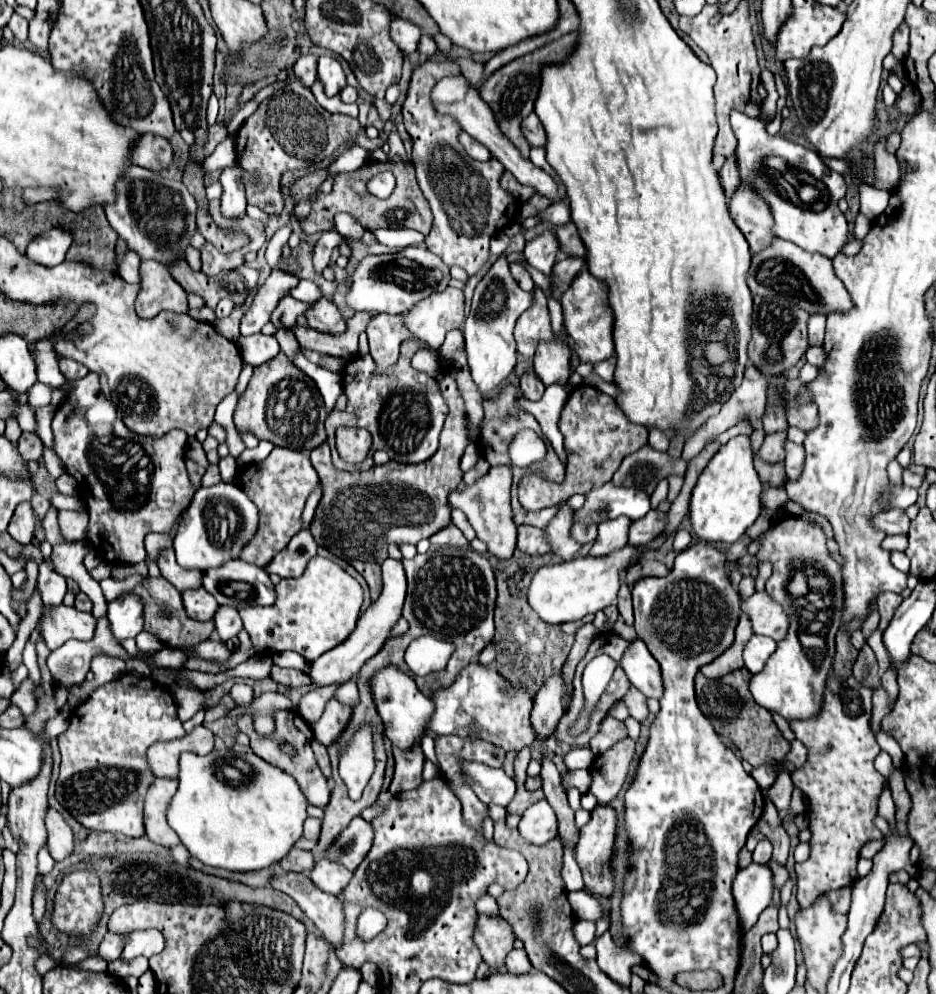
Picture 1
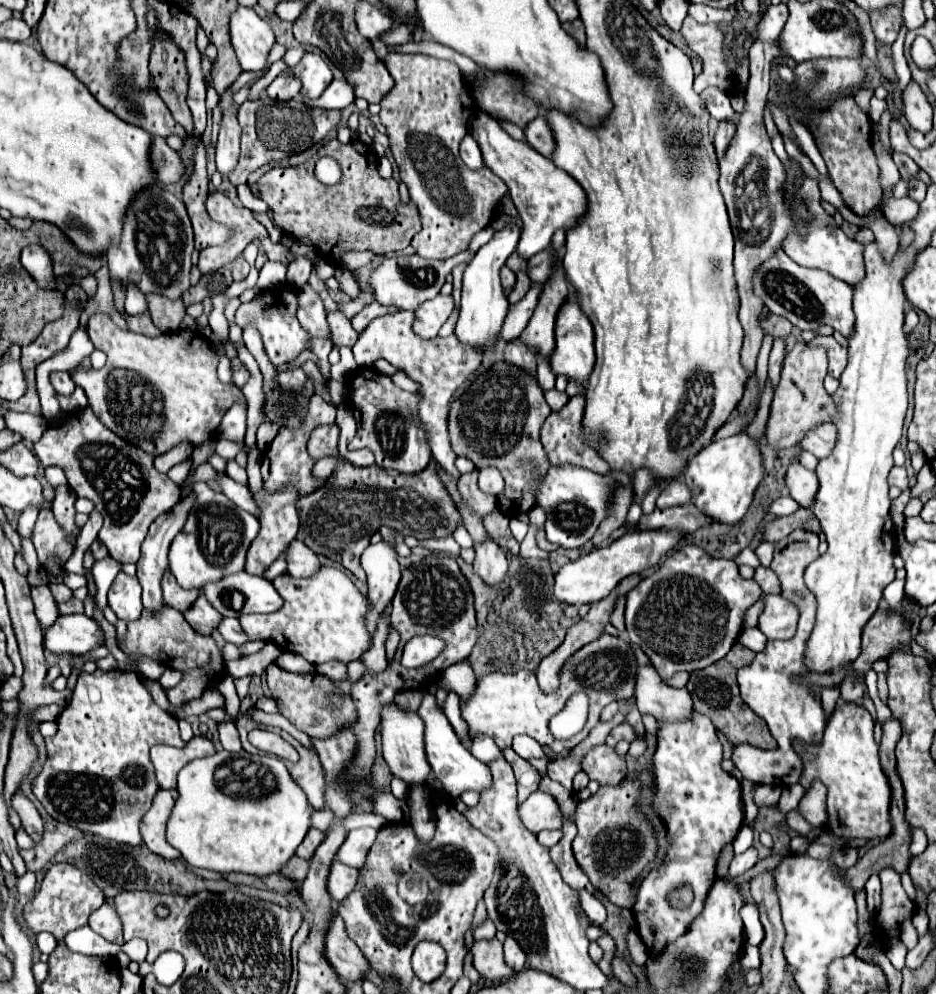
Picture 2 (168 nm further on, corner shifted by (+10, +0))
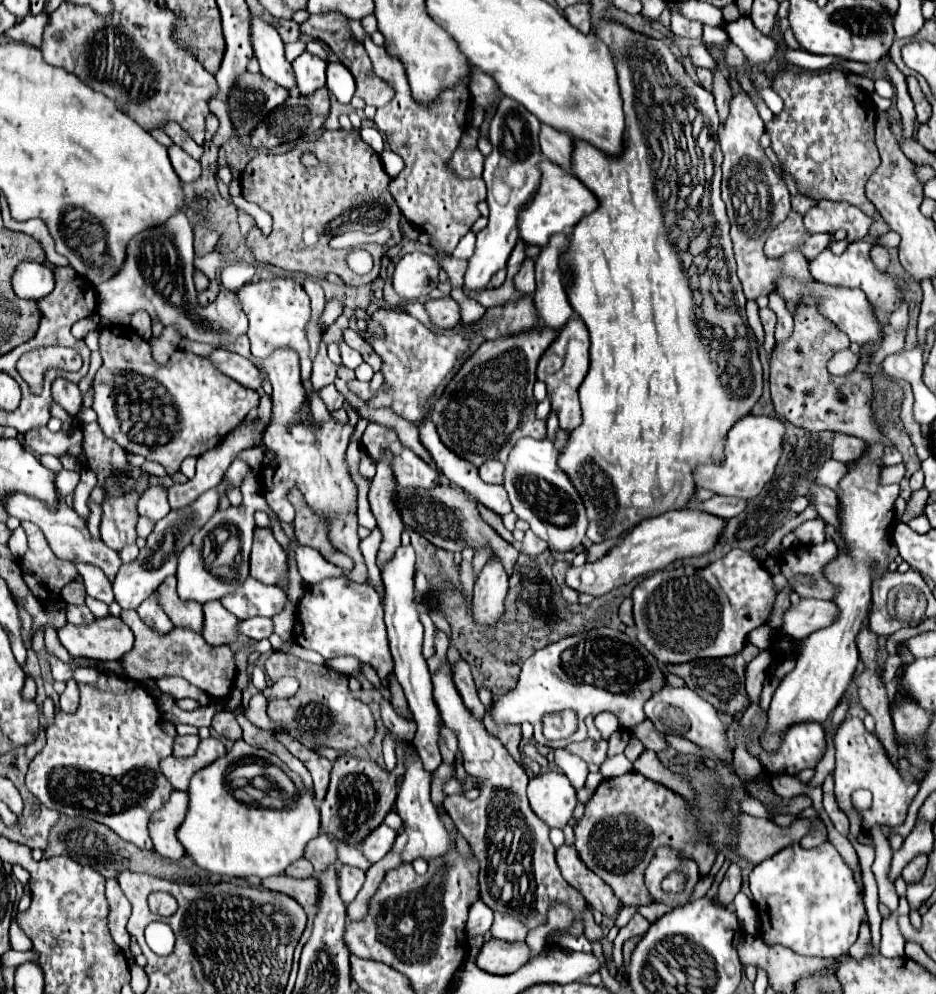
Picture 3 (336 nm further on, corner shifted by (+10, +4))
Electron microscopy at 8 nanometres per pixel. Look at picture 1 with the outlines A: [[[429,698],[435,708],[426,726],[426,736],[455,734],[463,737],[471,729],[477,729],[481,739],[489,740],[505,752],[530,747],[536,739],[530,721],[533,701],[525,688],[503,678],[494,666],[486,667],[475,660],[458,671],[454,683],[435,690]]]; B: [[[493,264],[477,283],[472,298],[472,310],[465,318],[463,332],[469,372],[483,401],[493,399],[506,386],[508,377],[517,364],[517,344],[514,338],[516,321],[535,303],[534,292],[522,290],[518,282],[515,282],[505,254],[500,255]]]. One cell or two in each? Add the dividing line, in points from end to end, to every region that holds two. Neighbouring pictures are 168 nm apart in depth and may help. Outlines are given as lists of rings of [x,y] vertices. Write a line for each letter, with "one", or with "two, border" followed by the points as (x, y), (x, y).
A: one
B: one

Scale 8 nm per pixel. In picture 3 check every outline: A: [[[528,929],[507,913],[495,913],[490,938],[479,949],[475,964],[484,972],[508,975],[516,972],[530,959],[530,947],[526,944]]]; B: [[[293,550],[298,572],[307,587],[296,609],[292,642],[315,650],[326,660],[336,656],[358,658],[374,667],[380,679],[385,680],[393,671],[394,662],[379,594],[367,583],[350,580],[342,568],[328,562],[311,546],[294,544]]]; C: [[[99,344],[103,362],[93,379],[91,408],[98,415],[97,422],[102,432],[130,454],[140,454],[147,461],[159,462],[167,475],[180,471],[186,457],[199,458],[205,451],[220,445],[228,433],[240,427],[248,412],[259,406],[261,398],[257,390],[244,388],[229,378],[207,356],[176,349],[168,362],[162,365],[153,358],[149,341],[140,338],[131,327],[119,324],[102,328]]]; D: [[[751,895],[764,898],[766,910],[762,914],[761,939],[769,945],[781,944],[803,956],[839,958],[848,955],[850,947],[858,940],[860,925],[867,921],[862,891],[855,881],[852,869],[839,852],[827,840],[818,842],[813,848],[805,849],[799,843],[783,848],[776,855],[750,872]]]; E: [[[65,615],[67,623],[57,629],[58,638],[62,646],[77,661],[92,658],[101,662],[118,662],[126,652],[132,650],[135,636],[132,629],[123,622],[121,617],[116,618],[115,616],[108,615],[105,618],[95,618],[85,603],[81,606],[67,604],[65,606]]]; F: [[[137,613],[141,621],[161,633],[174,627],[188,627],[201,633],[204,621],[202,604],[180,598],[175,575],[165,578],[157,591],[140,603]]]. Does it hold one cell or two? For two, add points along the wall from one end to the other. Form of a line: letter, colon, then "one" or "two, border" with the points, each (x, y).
A: two, border (493, 937), (500, 937), (507, 941), (525, 941)
B: two, border (345, 574), (325, 577), (320, 581), (307, 585)
C: one
D: one
E: two, border (94, 617), (91, 621), (81, 624), (67, 622)
F: two, border (157, 590), (159, 603), (175, 626)

